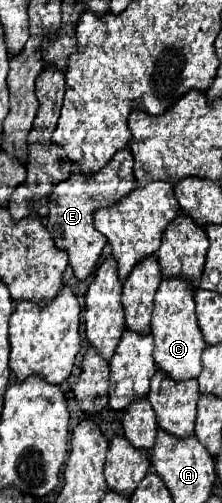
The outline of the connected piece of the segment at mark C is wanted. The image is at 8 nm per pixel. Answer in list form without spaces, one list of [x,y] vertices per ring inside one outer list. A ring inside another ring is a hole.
[[[170,278],[162,280],[160,288],[154,298],[154,310],[152,310],[152,336],[156,342],[154,348],[154,360],[166,376],[172,380],[190,380],[198,378],[202,372],[202,350],[206,348],[206,342],[198,330],[196,324],[196,312],[194,312],[194,292],[190,290],[188,282],[182,282],[182,278]]]

